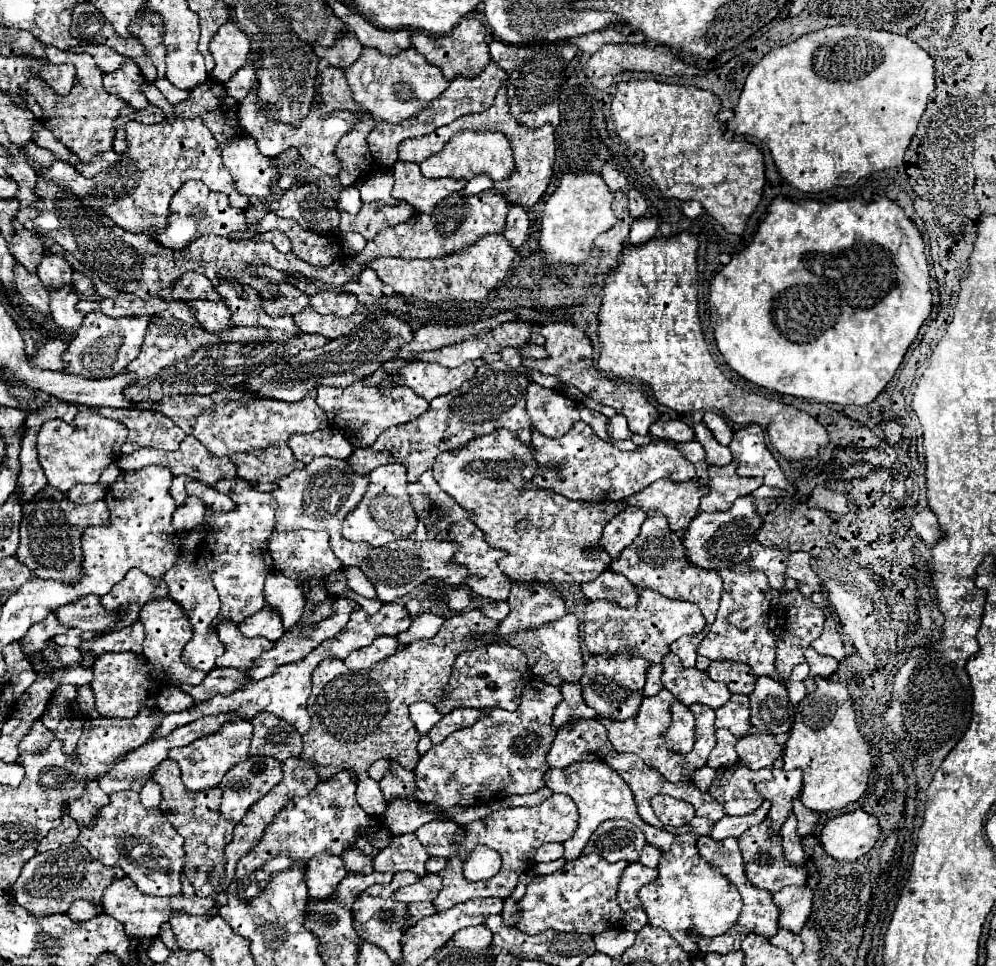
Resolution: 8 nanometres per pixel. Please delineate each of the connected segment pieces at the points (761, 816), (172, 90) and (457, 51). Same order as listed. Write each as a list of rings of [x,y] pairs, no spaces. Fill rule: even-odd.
[[[765,800],[755,812],[751,812],[751,814],[747,814],[747,816],[723,816],[723,818],[713,826],[711,836],[713,836],[715,840],[723,840],[723,838],[727,838],[727,836],[739,838],[739,836],[741,836],[745,830],[749,830],[751,826],[763,822],[763,820],[767,818],[767,814],[769,814],[769,808],[771,808],[771,802]]]
[[[157,84],[157,88],[163,92],[163,96],[165,96],[173,106],[179,104],[179,102],[185,102],[185,100],[189,98],[189,90],[179,90],[179,88],[171,86],[171,84]]]
[[[463,18],[461,24],[443,38],[429,38],[423,32],[413,32],[411,34],[411,46],[419,54],[423,54],[429,64],[441,68],[441,72],[447,80],[453,80],[455,76],[471,78],[471,76],[479,74],[491,62],[489,48],[487,48],[487,30],[477,18]]]

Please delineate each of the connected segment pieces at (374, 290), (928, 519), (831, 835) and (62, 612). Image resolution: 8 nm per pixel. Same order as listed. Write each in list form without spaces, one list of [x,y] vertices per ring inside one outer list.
[[[365,268],[359,276],[349,280],[341,290],[355,294],[361,304],[369,306],[369,304],[375,304],[375,302],[379,302],[383,298],[381,286],[383,286],[383,282],[379,282],[377,274],[371,268]]]
[[[931,510],[915,514],[911,518],[911,526],[929,546],[935,546],[939,542],[939,538],[943,538],[943,530],[939,526],[939,520],[935,514],[931,514]]]
[[[865,810],[845,812],[841,816],[831,818],[823,832],[821,844],[837,860],[857,860],[867,854],[881,834],[881,826],[875,816]]]
[[[89,594],[71,606],[61,606],[57,612],[59,622],[65,628],[79,628],[79,630],[93,630],[93,632],[107,632],[111,630],[123,612],[119,610],[105,610],[101,606],[101,596]]]

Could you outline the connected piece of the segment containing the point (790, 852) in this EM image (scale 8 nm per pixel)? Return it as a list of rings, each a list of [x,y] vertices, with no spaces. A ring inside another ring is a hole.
[[[793,812],[787,816],[785,824],[781,826],[781,836],[783,836],[783,850],[787,860],[791,864],[803,864],[803,844],[797,832],[797,818]]]

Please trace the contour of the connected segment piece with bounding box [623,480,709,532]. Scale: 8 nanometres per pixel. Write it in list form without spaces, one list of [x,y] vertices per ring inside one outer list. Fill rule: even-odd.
[[[697,480],[689,482],[653,482],[647,490],[635,494],[635,498],[623,500],[627,506],[641,506],[647,516],[665,514],[671,522],[671,530],[687,530],[689,522],[699,514],[701,498],[709,494],[709,486],[701,486]]]

